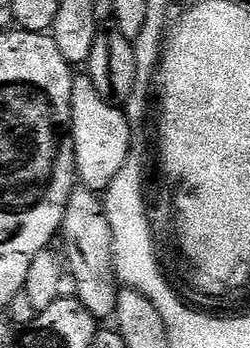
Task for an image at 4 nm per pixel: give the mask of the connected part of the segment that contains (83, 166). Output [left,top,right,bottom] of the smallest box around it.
[71,74,133,193]

